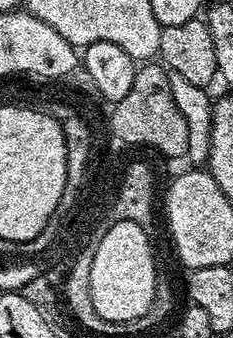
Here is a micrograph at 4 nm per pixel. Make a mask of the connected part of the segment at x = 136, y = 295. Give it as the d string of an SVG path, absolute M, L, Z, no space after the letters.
M132 221L117 223L109 228L105 237L98 244L97 253L93 260L93 272L91 272L91 289L93 290L93 307L97 307L97 315L110 321L127 321L137 319L145 315L155 297L155 253L151 250L151 241L148 230L138 226Z

